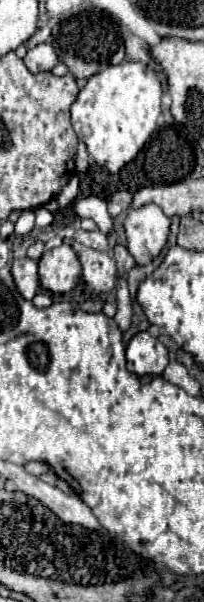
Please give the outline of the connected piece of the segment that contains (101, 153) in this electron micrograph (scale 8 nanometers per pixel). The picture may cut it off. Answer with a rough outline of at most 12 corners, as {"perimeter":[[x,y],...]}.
{"perimeter":[[126,60],[78,92],[72,128],[118,174],[158,128],[162,84]]}

